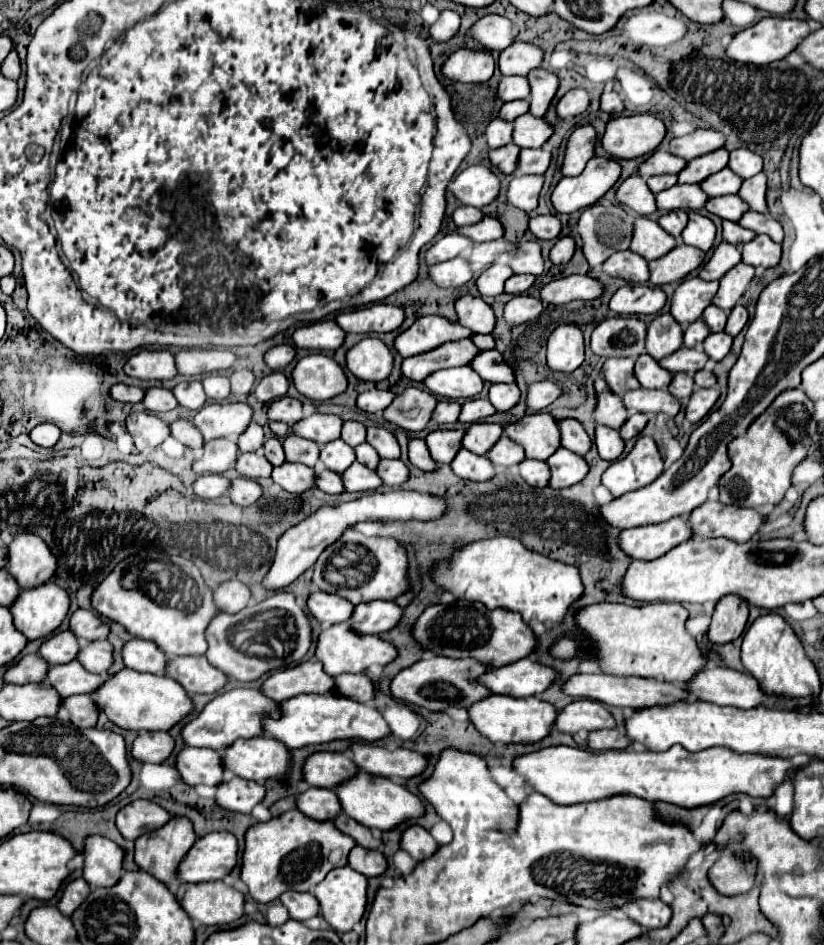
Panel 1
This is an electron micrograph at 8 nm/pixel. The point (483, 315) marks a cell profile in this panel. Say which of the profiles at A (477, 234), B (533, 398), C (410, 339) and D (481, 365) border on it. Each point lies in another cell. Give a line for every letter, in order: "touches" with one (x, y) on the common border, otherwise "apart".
A: apart
B: apart
C: touches (466, 327)
D: apart

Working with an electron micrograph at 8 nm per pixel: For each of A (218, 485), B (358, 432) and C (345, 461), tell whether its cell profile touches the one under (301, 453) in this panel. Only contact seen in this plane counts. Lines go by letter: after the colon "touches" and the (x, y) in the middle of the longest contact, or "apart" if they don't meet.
A: apart
B: apart
C: touches (319, 456)

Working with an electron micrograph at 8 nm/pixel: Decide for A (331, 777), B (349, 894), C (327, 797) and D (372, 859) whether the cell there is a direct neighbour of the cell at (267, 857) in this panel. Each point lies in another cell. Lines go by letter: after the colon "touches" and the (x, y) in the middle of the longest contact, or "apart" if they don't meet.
A: apart
B: touches (326, 874)
C: touches (312, 817)
D: touches (349, 853)

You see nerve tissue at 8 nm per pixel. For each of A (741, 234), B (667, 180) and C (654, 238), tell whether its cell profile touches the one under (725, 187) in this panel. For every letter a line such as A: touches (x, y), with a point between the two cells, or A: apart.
A: apart
B: apart
C: apart

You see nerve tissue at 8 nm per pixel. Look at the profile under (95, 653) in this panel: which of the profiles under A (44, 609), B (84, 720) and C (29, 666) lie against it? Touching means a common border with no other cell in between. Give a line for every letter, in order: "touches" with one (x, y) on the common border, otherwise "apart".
A: apart
B: apart
C: apart

